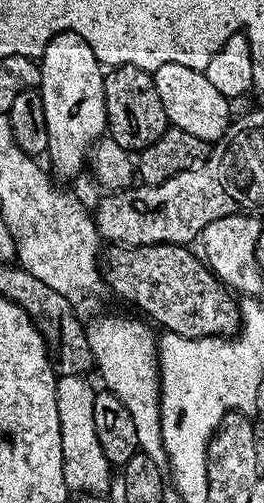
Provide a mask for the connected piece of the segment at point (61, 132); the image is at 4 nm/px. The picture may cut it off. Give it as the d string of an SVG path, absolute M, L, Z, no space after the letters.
M63 30L46 44L44 53L39 59L40 84L39 92L42 96L42 108L46 108L46 128L50 132L48 141L47 161L52 161L50 170L57 179L72 178L80 169L85 169L86 159L90 151L101 138L105 137L108 128L106 116L106 92L104 91L104 75L99 60L94 56L94 48L69 30Z

